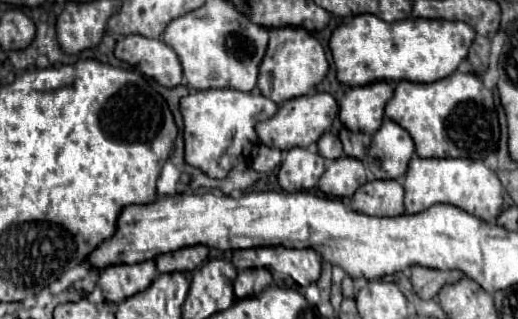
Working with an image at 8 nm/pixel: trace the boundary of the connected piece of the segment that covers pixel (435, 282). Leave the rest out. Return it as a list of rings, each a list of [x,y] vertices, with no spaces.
[[[419,265],[411,267],[411,285],[421,299],[435,297],[443,285],[457,283],[461,277],[463,277],[461,271],[439,271],[439,269],[427,269]]]

